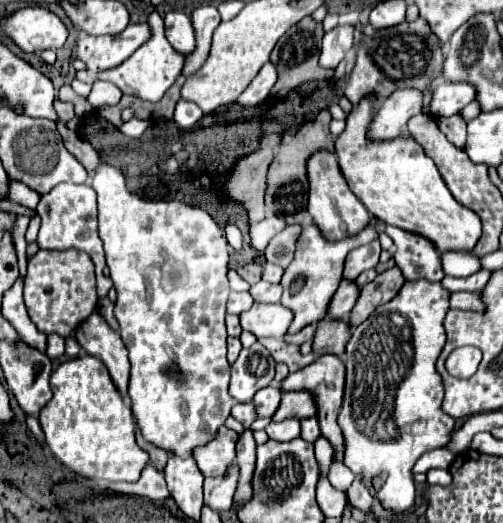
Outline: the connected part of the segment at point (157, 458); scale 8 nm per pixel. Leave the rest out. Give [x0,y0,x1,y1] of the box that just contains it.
[137,429,167,471]

